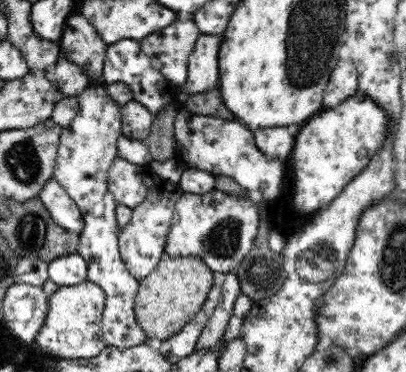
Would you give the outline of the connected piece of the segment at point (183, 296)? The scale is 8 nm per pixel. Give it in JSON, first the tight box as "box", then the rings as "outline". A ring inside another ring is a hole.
{"box":[135,255,218,341],"outline":[[[199,255],[186,257],[164,256],[157,269],[143,278],[135,298],[135,317],[143,327],[148,340],[159,338],[164,341],[182,329],[199,312],[209,290],[218,280],[218,275]]]}

